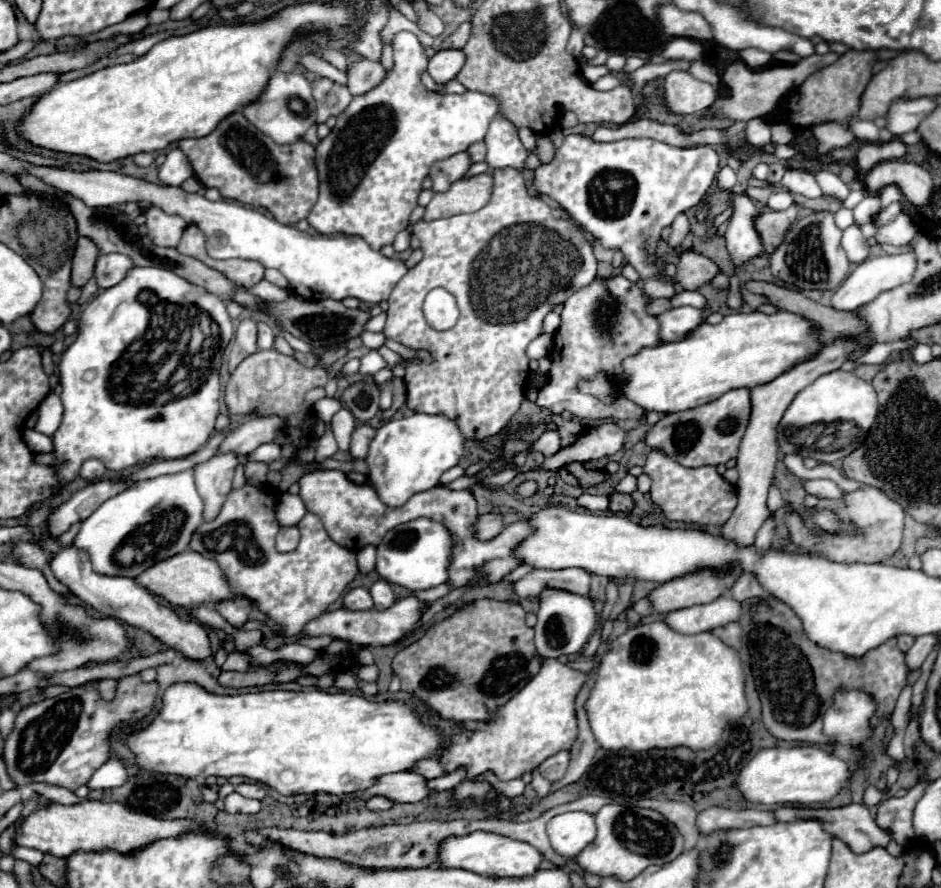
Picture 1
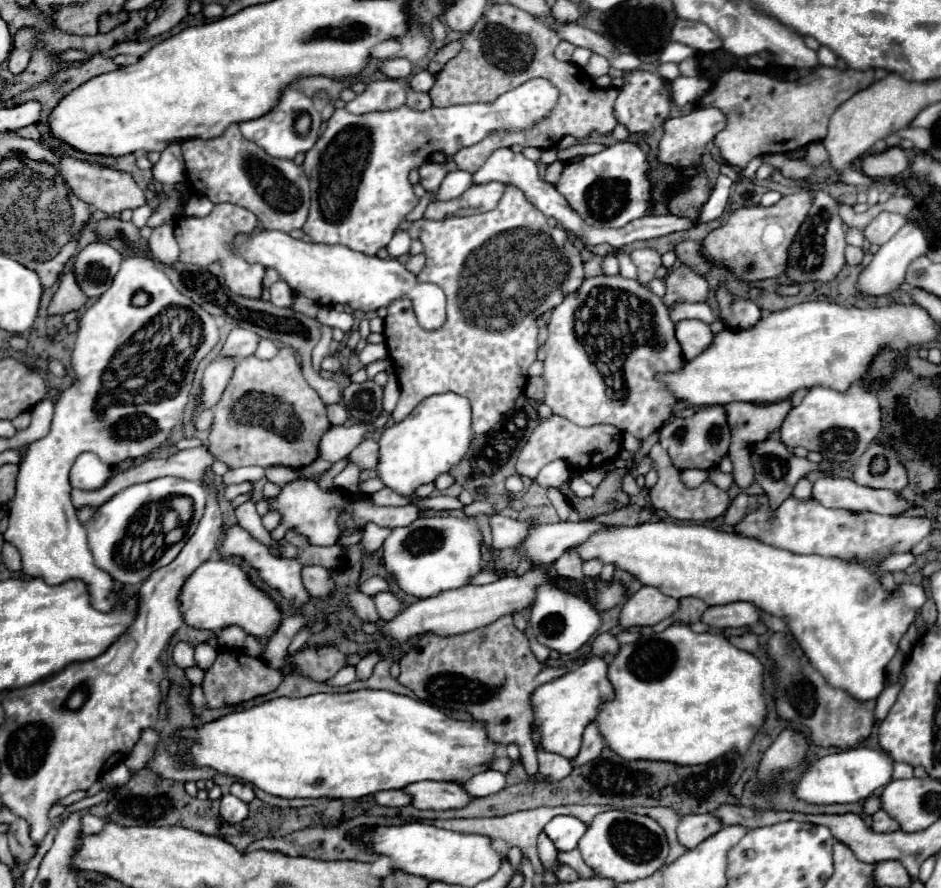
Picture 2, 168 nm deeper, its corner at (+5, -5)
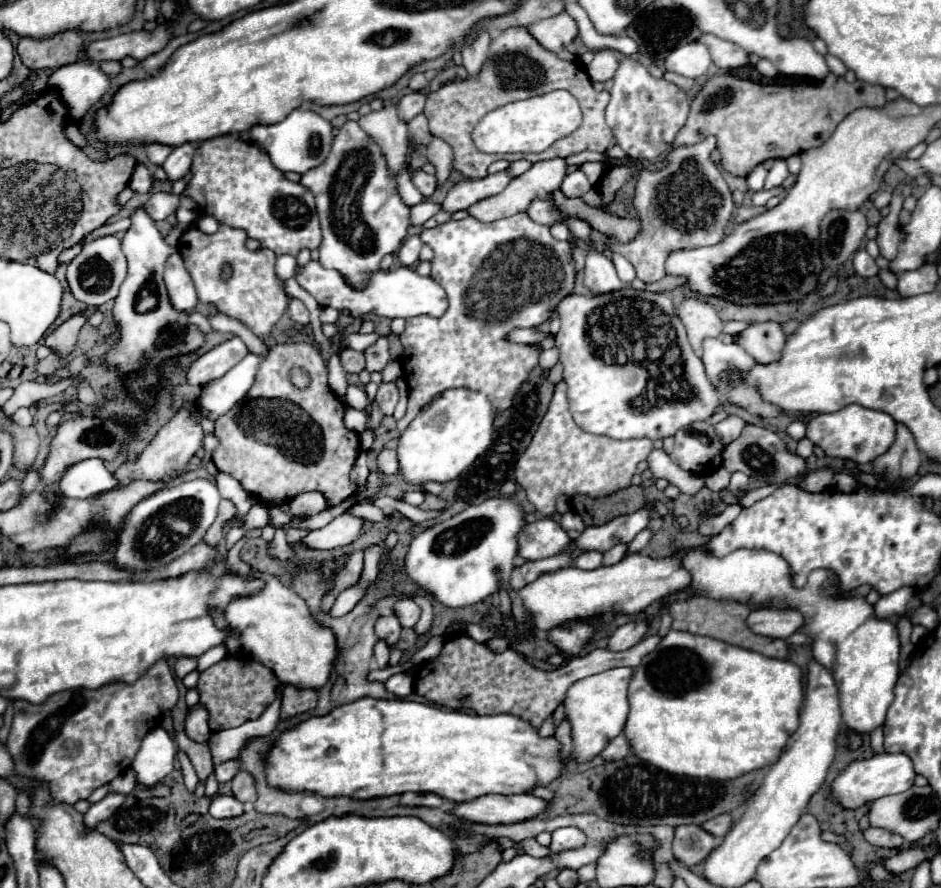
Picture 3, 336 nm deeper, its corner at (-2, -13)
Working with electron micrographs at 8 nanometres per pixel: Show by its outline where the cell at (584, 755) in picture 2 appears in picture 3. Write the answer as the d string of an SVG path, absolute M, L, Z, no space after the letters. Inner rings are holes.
M621 733L619 737L615 737L603 751L601 751L601 757L607 759L607 761L615 761L615 759L623 759L631 753L631 745L629 745L629 739Z

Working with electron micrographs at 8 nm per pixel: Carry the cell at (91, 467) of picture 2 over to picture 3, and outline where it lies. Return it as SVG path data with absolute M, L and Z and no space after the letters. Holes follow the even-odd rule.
M85 459L71 465L59 483L59 491L67 497L87 499L115 487L117 479L109 473L101 459Z

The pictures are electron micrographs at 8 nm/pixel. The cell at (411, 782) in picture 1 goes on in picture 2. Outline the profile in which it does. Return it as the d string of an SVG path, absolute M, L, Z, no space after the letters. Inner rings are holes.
M448 781L410 783L408 787L404 787L404 793L412 797L412 805L416 809L460 809L472 801L472 797L458 783Z

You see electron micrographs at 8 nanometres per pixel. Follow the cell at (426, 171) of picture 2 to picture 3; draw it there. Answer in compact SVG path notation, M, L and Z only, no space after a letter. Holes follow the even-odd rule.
M415 171L415 175L413 175L413 183L415 183L415 187L425 195L425 197L431 197L433 195L433 191L435 191L435 187L437 187L437 179L435 179L435 175L427 175L425 171Z

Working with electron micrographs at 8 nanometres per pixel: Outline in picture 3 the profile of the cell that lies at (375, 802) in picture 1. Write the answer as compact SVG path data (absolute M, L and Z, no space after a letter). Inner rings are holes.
M403 793L401 795L401 805L423 805L423 807L441 807L443 797L435 793Z

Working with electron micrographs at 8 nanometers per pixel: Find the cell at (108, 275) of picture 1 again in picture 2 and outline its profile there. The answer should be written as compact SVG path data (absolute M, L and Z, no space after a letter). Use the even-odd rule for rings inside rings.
M90 243L84 247L74 261L74 273L86 297L100 297L108 291L120 263L120 253L106 243Z

